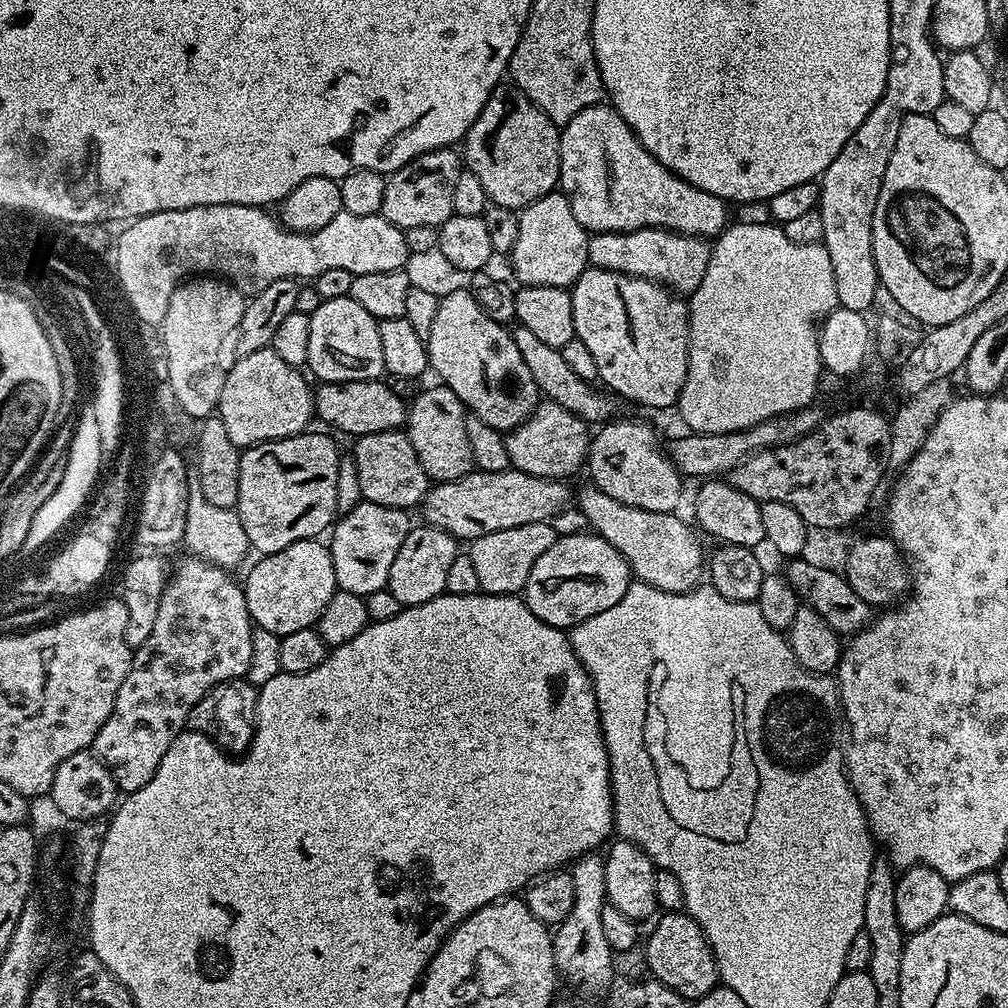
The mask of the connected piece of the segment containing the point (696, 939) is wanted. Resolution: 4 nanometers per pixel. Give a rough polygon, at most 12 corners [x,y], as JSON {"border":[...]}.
{"border":[[664,912],[642,948],[651,979],[690,1002],[718,984],[698,922]]}

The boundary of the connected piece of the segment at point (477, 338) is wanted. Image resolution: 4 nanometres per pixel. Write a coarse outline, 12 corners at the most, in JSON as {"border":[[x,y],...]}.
{"border":[[471,291],[439,297],[431,371],[505,434],[542,395]]}

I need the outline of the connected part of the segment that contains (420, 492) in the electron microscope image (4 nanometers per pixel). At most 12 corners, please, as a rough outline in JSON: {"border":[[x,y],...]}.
{"border":[[407,431],[355,437],[364,500],[423,505],[430,477]]}

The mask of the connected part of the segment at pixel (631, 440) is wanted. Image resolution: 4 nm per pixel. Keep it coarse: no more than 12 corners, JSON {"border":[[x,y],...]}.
{"border":[[640,420],[605,423],[586,472],[615,501],[675,513],[685,481]]}

